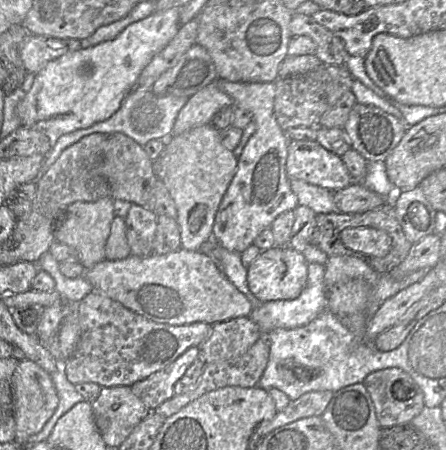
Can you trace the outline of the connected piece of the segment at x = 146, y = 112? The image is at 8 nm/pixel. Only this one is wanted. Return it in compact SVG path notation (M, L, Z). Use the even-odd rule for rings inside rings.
M131 90L124 101L122 102L120 108L108 119L94 124L93 126L85 129L75 130L71 133L63 134L55 137L51 150L42 162L41 168L36 176L36 179L31 182L36 182L41 178L51 167L51 165L58 159L60 154L67 147L79 141L81 138L86 137L95 133L122 133L142 147L151 140L166 140L171 136L175 120L187 102L187 97L175 96L175 95L163 95L157 96L152 90Z

